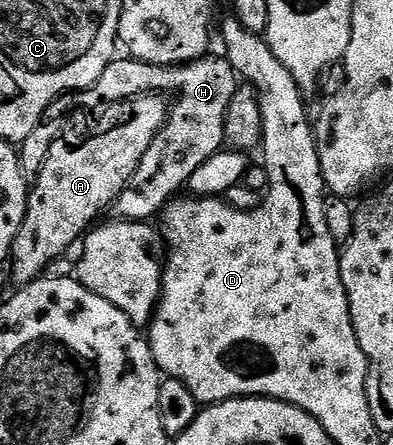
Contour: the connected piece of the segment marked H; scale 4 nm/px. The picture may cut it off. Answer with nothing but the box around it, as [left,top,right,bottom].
[18,53,241,220]

